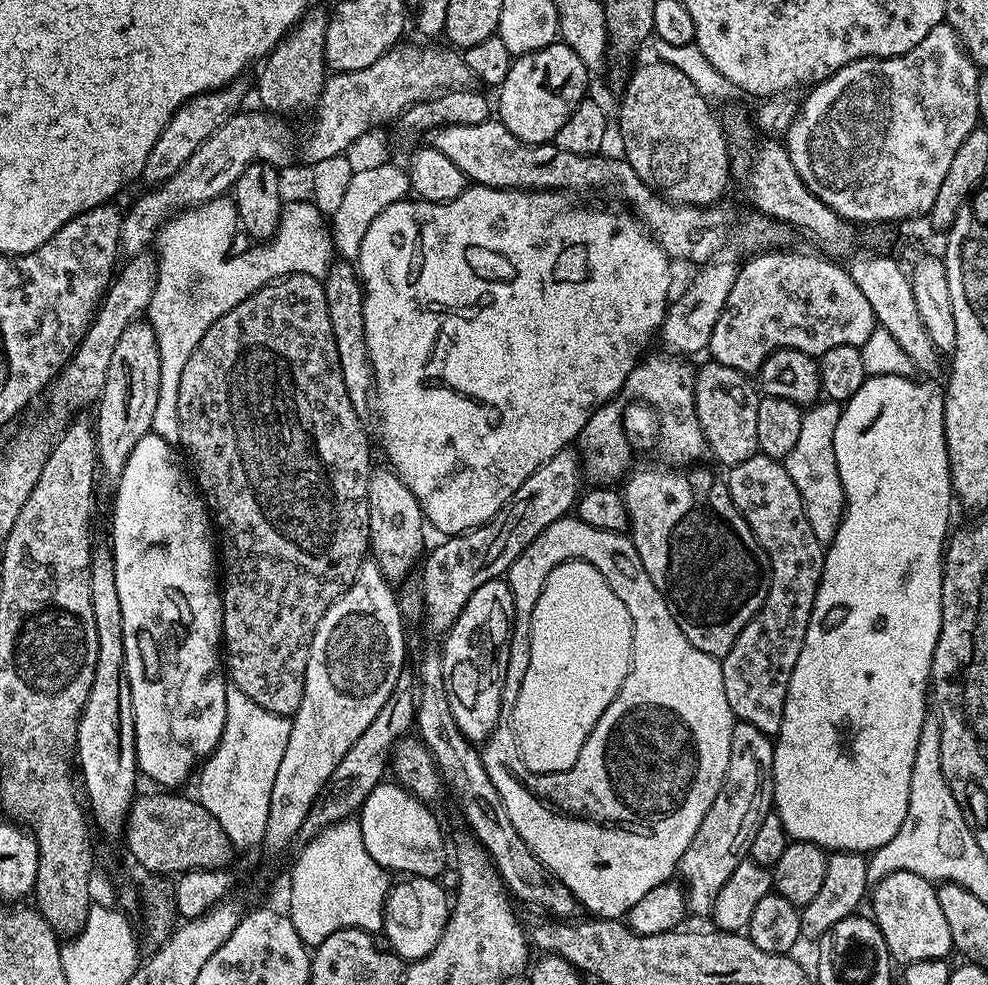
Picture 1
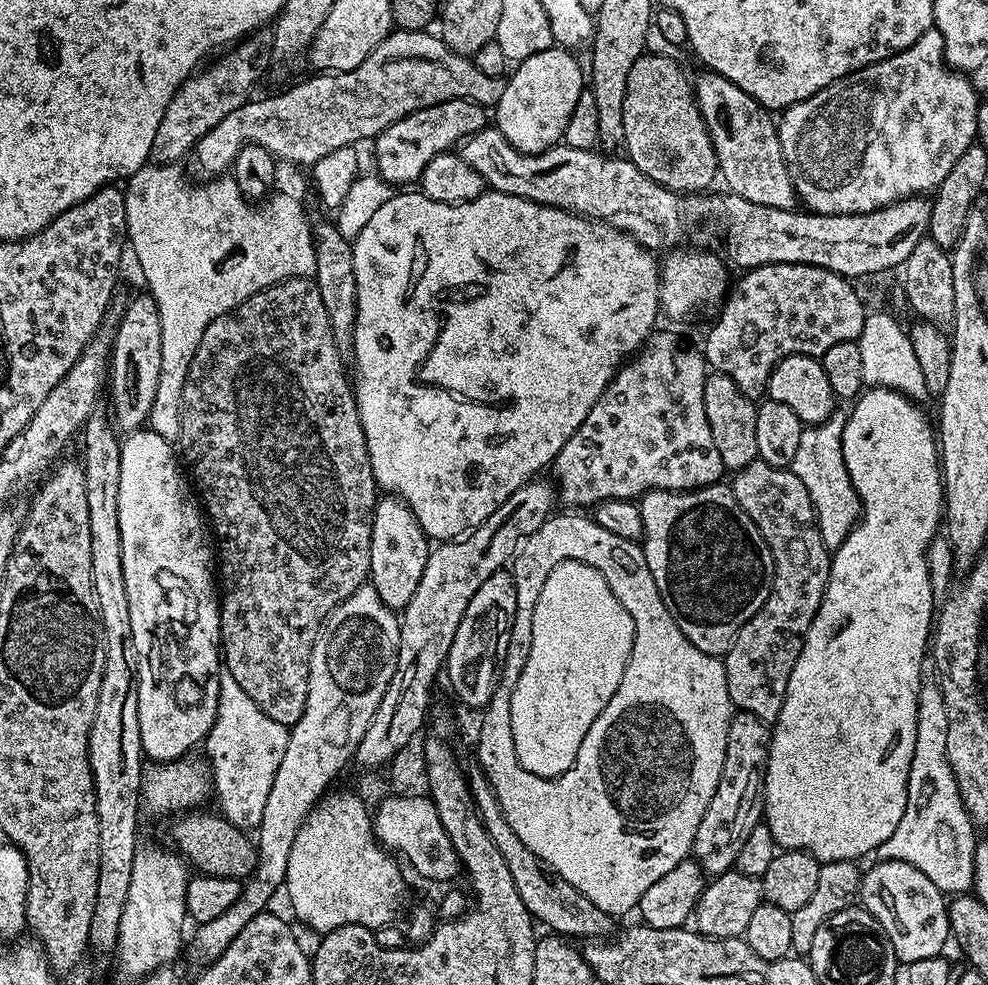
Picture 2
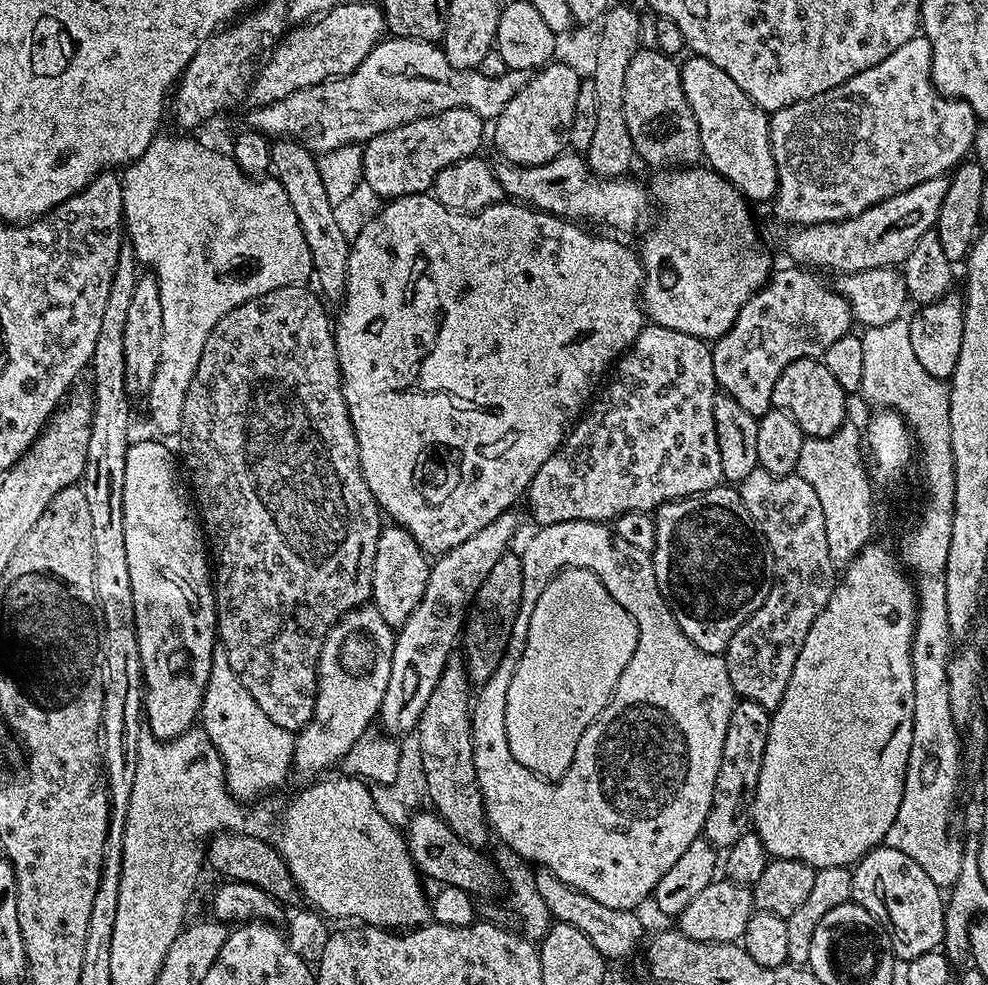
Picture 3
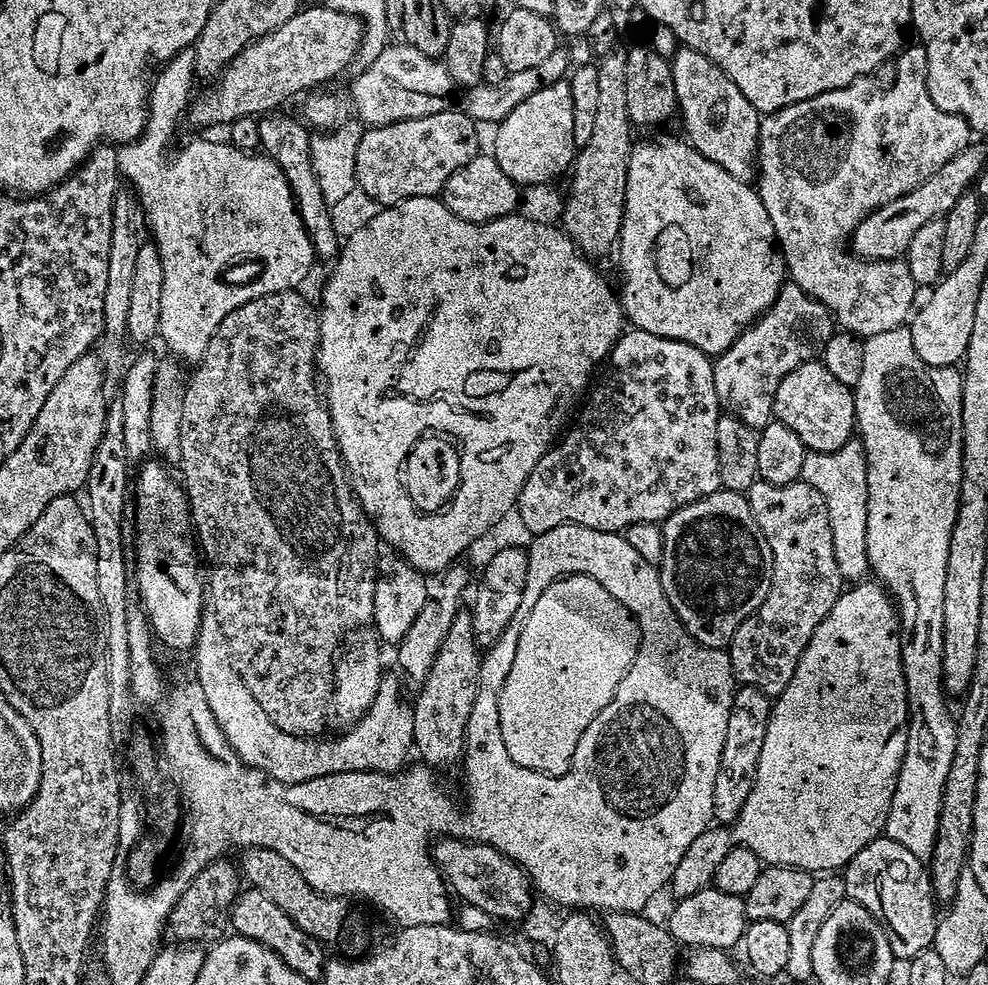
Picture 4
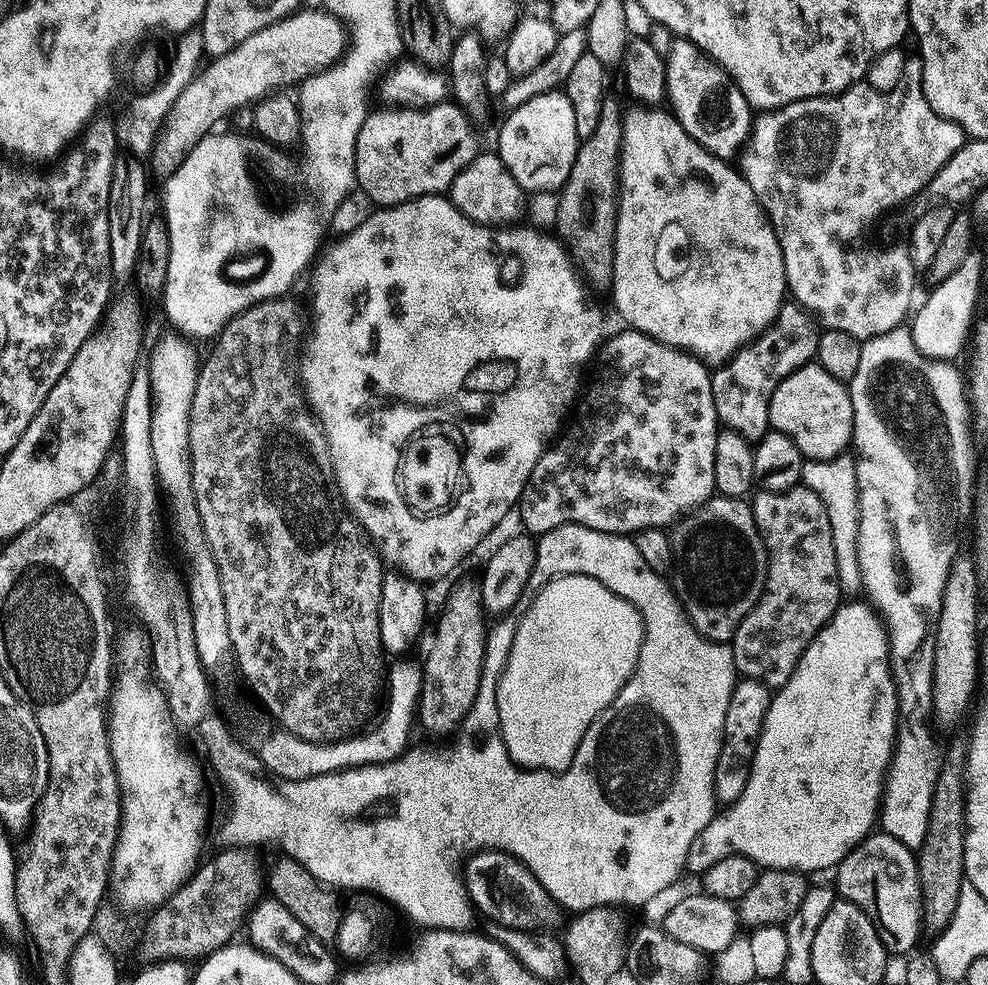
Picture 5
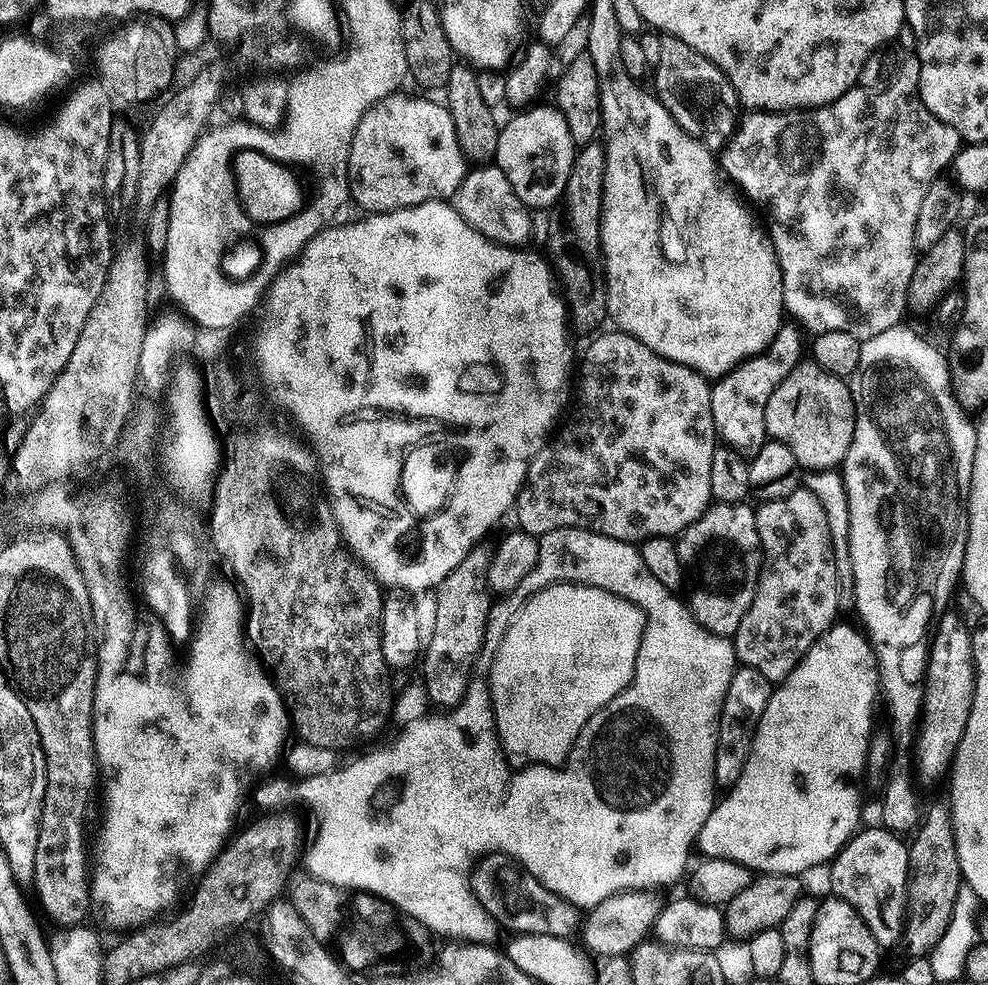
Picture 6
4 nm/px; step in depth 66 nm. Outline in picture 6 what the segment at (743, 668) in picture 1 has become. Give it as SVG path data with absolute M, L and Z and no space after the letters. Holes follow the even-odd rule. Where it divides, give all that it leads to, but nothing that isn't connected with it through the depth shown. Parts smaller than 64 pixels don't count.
M801 486L794 490L794 494L790 494L786 498L763 501L763 503L755 509L755 514L756 525L758 526L758 538L760 539L760 549L764 552L764 562L760 570L760 581L756 584L756 597L750 602L750 606L746 610L746 614L742 618L742 622L738 626L734 637L736 658L743 667L758 670L758 674L762 674L767 680L779 682L785 680L785 678L792 673L792 669L796 667L800 657L820 639L820 635L827 632L833 624L837 623L838 616L836 616L836 611L840 608L842 593L840 591L840 579L836 573L835 554L832 550L830 526L826 524L826 510L822 510L822 502L818 502L818 498L814 498L814 494L810 489Z

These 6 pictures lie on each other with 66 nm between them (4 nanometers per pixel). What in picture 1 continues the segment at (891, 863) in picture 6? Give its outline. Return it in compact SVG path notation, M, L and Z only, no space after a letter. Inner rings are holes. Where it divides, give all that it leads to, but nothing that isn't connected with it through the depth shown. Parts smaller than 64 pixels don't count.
M895 872L875 881L870 892L871 915L880 927L888 952L897 965L922 962L922 958L945 959L953 951L950 926L938 906L937 885L929 877Z

